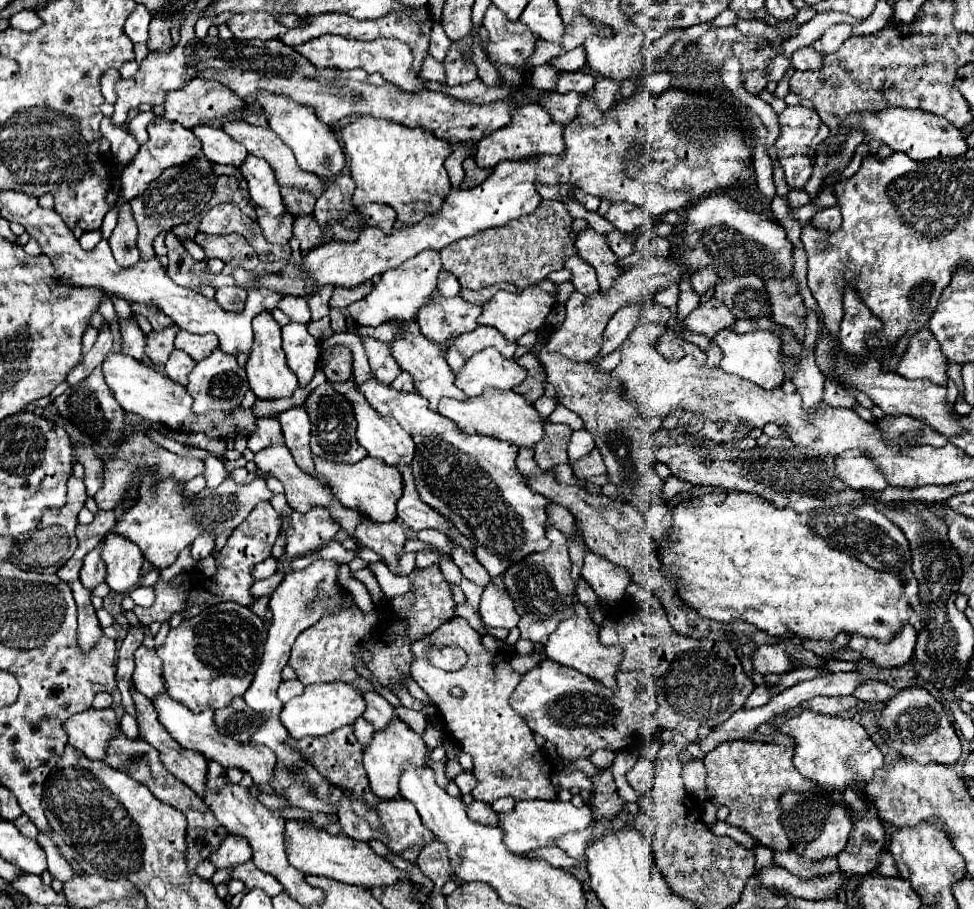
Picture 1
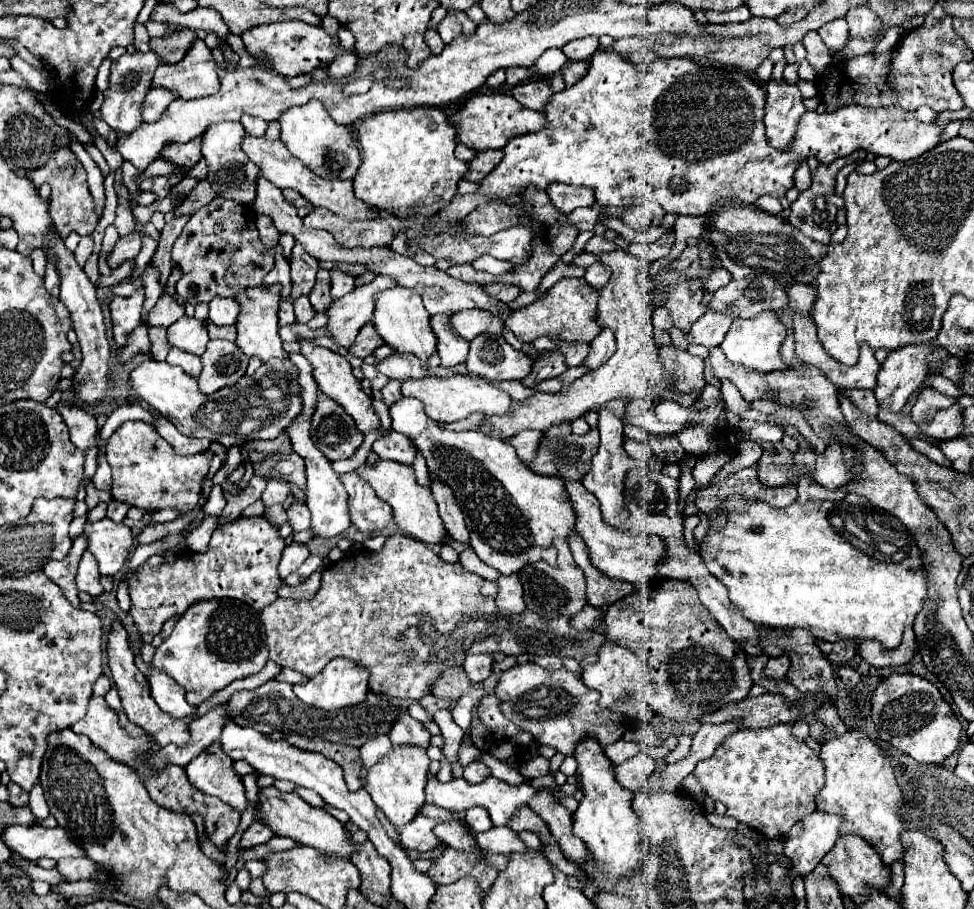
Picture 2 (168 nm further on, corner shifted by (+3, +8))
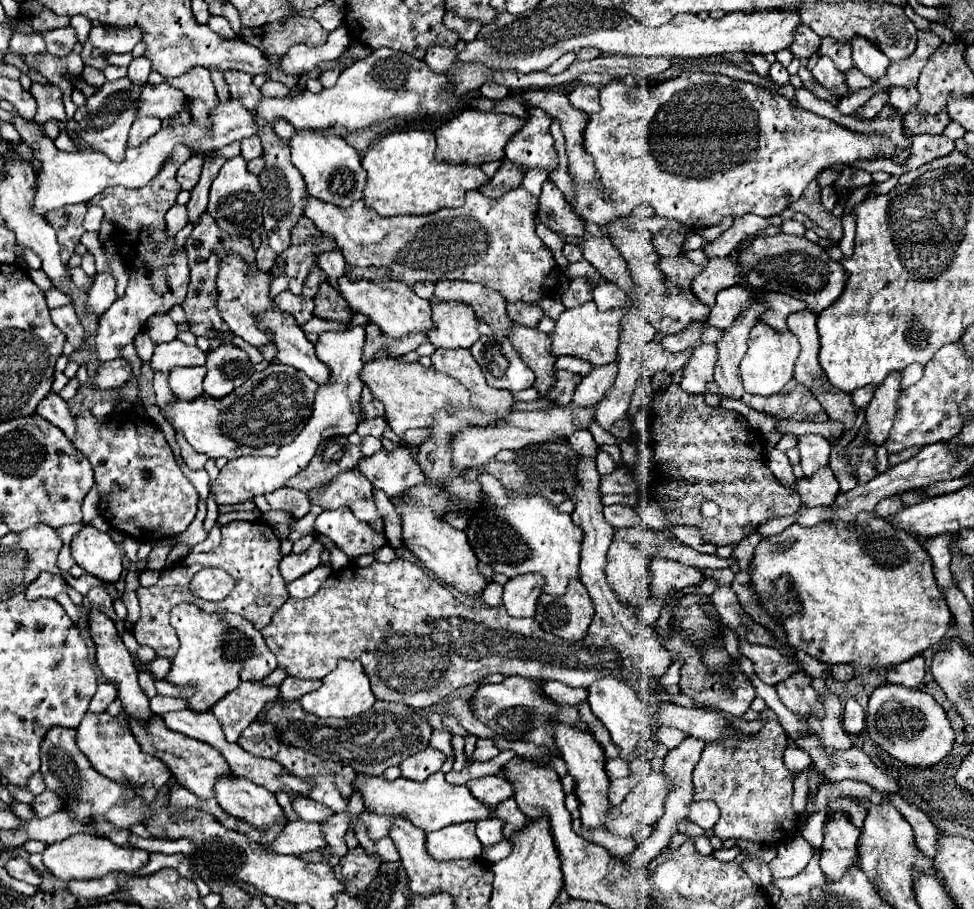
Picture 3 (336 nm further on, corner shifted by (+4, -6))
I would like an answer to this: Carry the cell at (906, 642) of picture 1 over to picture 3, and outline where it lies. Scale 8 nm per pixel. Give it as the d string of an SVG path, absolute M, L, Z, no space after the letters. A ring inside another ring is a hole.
M921 654L913 656L911 660L897 664L885 672L885 680L889 684L901 684L905 688L917 688L925 676L925 658Z

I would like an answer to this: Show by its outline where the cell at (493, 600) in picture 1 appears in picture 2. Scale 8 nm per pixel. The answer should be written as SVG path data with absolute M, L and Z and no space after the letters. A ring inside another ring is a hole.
M518 574L512 576L502 576L498 580L498 598L496 604L500 610L506 610L510 614L520 614L526 604L524 604L524 590L522 590L522 582L518 582Z

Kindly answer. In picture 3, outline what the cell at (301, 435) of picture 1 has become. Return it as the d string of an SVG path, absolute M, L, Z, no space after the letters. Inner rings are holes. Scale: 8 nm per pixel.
M341 506L339 510L321 512L315 520L315 530L319 534L325 534L337 548L345 550L349 558L373 554L387 542L383 532L373 532L373 528L357 520L345 506ZM341 512L345 512L345 516Z

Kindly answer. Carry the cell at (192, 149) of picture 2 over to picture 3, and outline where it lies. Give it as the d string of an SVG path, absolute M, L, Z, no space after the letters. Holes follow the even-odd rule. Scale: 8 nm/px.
M191 156L179 170L177 170L177 182L183 190L191 190L199 182L199 174L203 168L203 156Z

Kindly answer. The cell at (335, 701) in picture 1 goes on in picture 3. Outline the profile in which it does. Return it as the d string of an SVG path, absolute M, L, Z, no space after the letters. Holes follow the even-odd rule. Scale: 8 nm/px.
M341 660L337 664L337 668L333 672L329 672L323 680L321 680L321 688L315 692L305 694L301 700L301 706L305 712L315 714L319 718L351 718L357 714L363 714L367 710L371 710L371 706L375 704L375 696L369 688L369 678L363 672L363 666L359 662L351 662L351 660Z

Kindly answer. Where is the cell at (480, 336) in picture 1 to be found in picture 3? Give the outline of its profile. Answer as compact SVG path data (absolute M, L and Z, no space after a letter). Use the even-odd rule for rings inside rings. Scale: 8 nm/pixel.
M433 308L433 322L435 330L427 338L435 348L470 349L480 338L473 308Z

